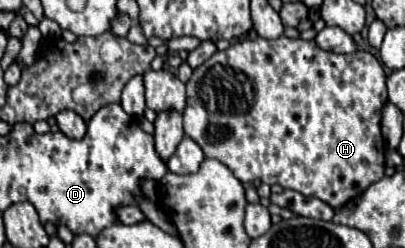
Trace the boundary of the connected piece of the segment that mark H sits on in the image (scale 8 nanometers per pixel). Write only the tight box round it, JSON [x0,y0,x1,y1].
[184,36,386,210]

